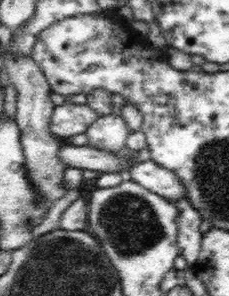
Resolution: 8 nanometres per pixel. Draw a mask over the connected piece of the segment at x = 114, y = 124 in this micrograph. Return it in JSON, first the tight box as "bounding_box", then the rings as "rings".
{"bounding_box":[85,114,128,151],"rings":[[[114,114],[98,117],[97,121],[85,130],[87,145],[104,151],[121,151],[126,147],[128,130],[125,120]]]}

